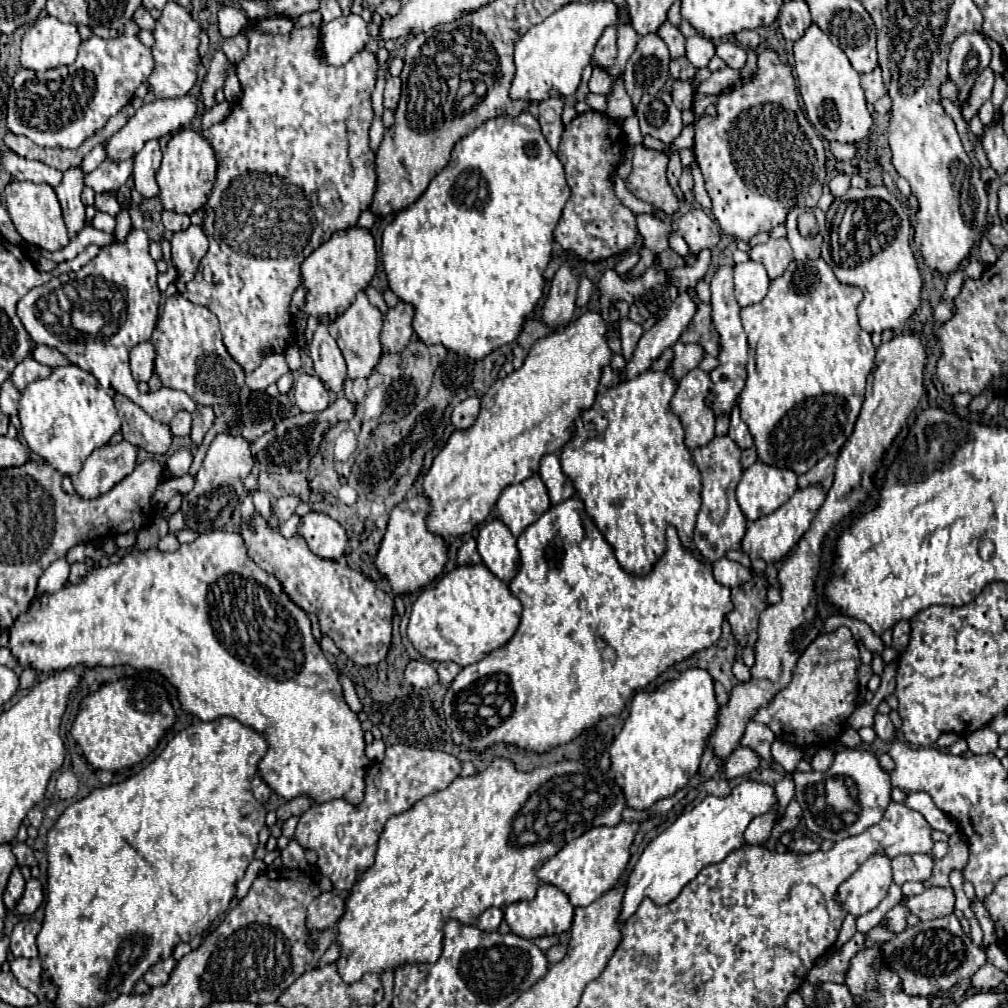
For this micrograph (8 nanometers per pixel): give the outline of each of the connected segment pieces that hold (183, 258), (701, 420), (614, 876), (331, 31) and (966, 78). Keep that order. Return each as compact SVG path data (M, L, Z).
M189 225L189 229L177 231L171 239L171 247L173 247L171 263L179 273L179 281L189 283L197 273L197 265L201 257L209 249L209 241L207 241L207 235L203 233L203 227Z
M693 369L677 383L677 391L669 405L671 411L681 419L685 429L685 445L691 451L709 445L715 437L715 415L705 403L709 389L709 375L701 369Z
M619 823L615 827L593 827L581 837L567 843L555 857L545 861L537 871L541 883L559 887L573 907L585 907L613 889L629 863L629 847L637 833L637 823Z
M353 13L323 23L319 27L319 33L321 33L321 57L327 65L345 65L355 53L365 49L371 39L367 23Z
M983 33L959 35L949 53L949 79L959 93L971 93L975 79L989 65L991 49Z

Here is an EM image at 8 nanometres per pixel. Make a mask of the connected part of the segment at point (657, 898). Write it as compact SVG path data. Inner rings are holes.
M743 781L733 789L729 797L713 797L707 795L693 811L683 813L671 827L667 827L661 835L657 835L641 853L637 865L629 873L621 911L619 911L619 925L625 923L639 907L643 897L649 897L655 905L667 905L673 901L679 891L697 877L697 873L711 865L723 861L731 851L743 847L743 831L747 829L749 821L757 815L763 815L771 809L777 801L775 791L771 785L757 783L757 781Z

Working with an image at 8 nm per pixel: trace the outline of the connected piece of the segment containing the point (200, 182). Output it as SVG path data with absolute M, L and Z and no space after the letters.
M181 129L169 139L163 151L161 169L157 173L157 183L161 189L159 197L163 203L163 209L175 211L175 213L187 213L187 215L195 213L207 203L211 189L215 185L215 175L217 175L217 159L211 143L193 129Z

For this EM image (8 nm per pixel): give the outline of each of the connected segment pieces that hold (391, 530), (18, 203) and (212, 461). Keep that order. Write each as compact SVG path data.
M415 495L407 501L401 501L389 517L387 531L381 539L375 567L379 573L389 581L393 595L409 595L419 591L421 587L429 585L445 567L447 563L447 545L441 537L429 533L425 525L425 517L431 505L423 495Z
M11 181L5 189L5 201L7 201L7 211L13 219L13 225L17 227L19 235L27 243L37 245L45 251L57 251L67 245L67 227L61 215L59 199L51 185L47 183L35 185L29 181Z
M219 433L213 439L213 443L209 445L205 461L195 475L195 479L197 479L195 489L191 493L183 495L181 513L185 517L185 525L197 533L207 531L207 527L209 527L209 531L225 527L231 521L235 507L241 501L241 495L245 495L243 479L251 473L251 469L253 469L253 455L249 451L249 441L243 437Z

